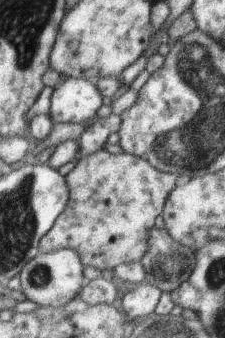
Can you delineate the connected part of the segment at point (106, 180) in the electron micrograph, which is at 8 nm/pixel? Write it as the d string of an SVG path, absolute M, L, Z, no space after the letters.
M105 149L85 155L76 162L65 180L69 184L67 206L56 218L51 230L40 240L39 250L43 254L66 248L77 251L83 266L91 266L104 272L119 264L139 262L149 250L149 232L155 227L155 218L162 214L169 193L176 187L178 175L160 171L144 158L134 154L110 154Z

